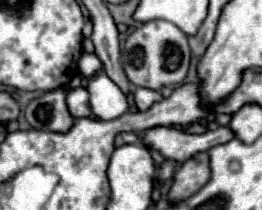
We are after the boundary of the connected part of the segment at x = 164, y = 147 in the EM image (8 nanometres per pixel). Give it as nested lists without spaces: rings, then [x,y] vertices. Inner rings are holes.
[[[155,126],[141,134],[141,140],[147,148],[153,148],[163,158],[175,160],[175,162],[185,162],[199,152],[205,152],[217,144],[229,142],[231,138],[233,138],[233,132],[227,126],[209,130],[205,134],[189,134],[183,128]]]

